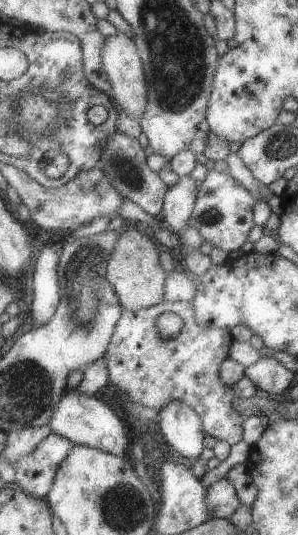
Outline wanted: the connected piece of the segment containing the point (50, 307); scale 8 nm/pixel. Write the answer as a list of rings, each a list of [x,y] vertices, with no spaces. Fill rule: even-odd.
[[[42,245],[38,247],[36,265],[33,273],[33,299],[28,313],[32,324],[47,324],[55,314],[61,300],[59,283],[59,264],[61,264],[61,245]]]

